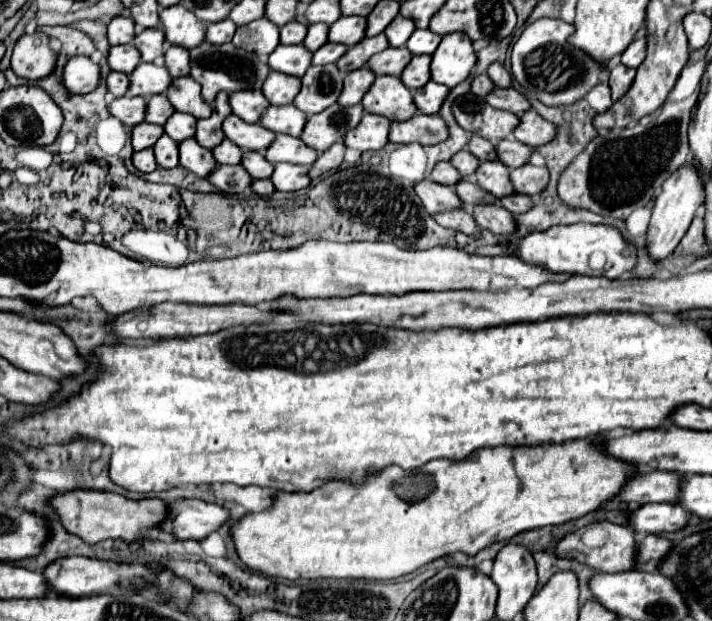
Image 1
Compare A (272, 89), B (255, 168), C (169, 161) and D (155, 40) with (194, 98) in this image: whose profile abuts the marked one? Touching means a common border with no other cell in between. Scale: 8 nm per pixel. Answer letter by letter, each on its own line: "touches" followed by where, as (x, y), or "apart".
A: apart
B: apart
C: apart
D: apart

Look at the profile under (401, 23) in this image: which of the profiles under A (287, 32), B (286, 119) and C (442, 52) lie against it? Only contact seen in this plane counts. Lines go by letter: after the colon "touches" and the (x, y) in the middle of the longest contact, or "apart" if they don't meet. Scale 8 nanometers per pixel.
A: apart
B: apart
C: apart

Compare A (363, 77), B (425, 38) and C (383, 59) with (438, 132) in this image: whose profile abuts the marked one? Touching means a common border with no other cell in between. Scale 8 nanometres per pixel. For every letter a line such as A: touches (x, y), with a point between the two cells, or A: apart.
A: apart
B: apart
C: apart

